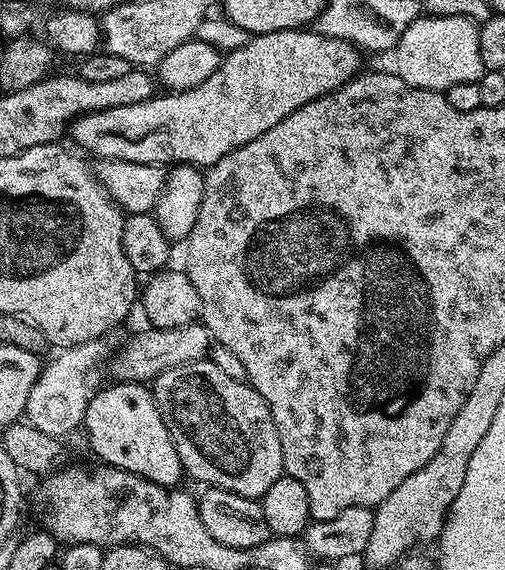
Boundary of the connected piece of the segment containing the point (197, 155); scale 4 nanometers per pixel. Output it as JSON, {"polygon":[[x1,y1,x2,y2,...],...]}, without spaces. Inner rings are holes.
{"polygon":[[311,28,255,34,243,47,226,53,219,68,215,68,203,84,190,90,165,92,143,104,127,104,124,108,84,114,73,121,71,135,83,149,98,154,101,160,114,158,152,166,188,164,208,168,227,156,227,152,255,140,255,136,263,136,267,128,275,128,279,120,291,116,291,112,303,108,303,104,331,94,343,83,356,78,362,69,361,56,362,51,347,40,323,35]]}

